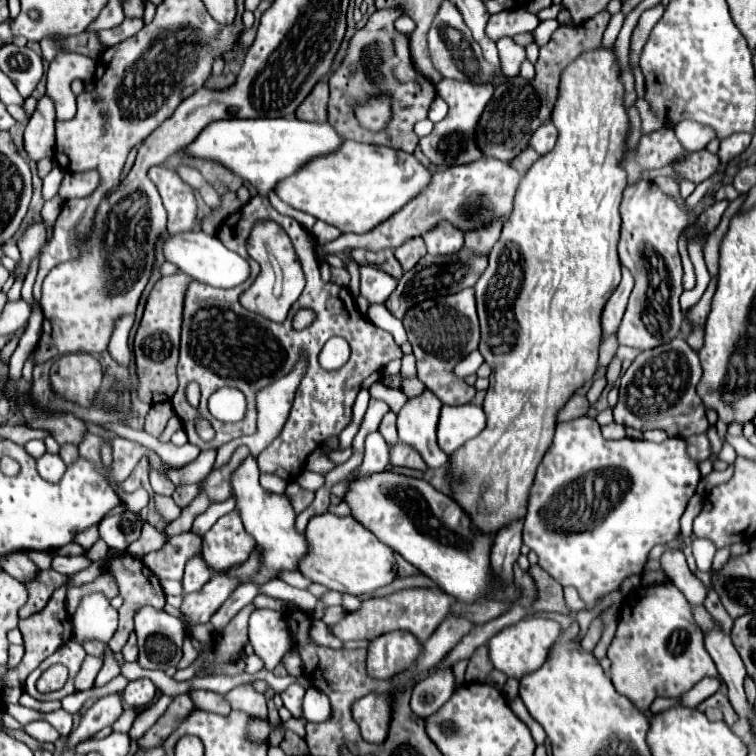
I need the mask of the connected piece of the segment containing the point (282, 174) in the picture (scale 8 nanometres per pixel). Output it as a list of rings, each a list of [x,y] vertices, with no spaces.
[[[294,116],[256,119],[233,117],[207,125],[197,135],[193,145],[185,147],[185,155],[223,165],[239,179],[251,183],[259,197],[267,197],[281,179],[293,175],[313,157],[337,151],[341,143],[343,139],[329,123],[307,123]]]

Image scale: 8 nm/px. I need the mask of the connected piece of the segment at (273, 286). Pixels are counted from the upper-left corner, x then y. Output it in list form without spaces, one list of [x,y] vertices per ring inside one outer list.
[[[257,221],[247,241],[247,253],[251,259],[255,259],[261,265],[261,271],[251,283],[251,287],[245,293],[241,293],[239,297],[241,305],[247,311],[263,315],[275,323],[283,323],[291,305],[299,299],[305,287],[305,275],[301,269],[301,261],[293,249],[289,235],[281,231],[281,227],[275,221]]]

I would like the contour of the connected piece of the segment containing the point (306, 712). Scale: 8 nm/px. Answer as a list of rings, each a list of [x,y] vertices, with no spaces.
[[[315,689],[307,691],[303,699],[303,719],[311,723],[321,723],[329,719],[329,713],[331,713],[329,697],[325,697],[325,693],[315,691]]]

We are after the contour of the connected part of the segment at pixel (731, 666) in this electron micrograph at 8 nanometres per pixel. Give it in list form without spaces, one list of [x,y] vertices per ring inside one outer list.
[[[715,623],[715,629],[709,635],[705,635],[705,647],[721,673],[721,681],[727,685],[727,697],[729,697],[733,709],[743,719],[755,717],[753,709],[749,707],[749,703],[745,699],[745,691],[743,691],[743,679],[747,675],[745,665],[743,665],[737,649],[731,643],[731,637],[725,635],[719,629],[719,625]]]

